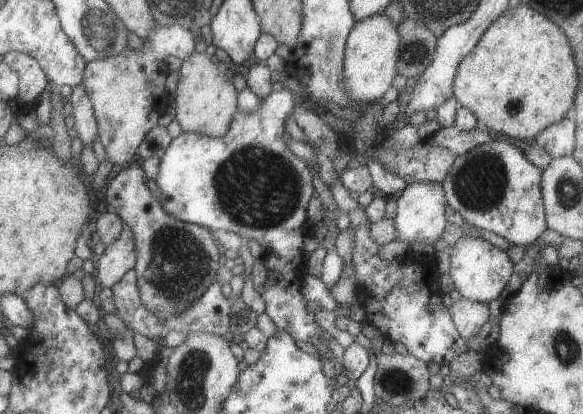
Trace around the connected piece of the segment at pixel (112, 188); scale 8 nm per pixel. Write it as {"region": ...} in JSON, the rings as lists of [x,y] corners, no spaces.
{"region":[[[127,165],[118,173],[110,174],[105,185],[105,201],[107,207],[121,219],[124,227],[131,231],[136,253],[133,271],[136,274],[136,287],[141,305],[151,315],[162,320],[183,313],[200,299],[207,291],[207,287],[216,281],[215,275],[221,265],[219,265],[219,249],[215,244],[216,241],[209,235],[210,231],[167,215],[159,205],[159,200],[153,197],[145,186],[145,178],[142,165]]]}

